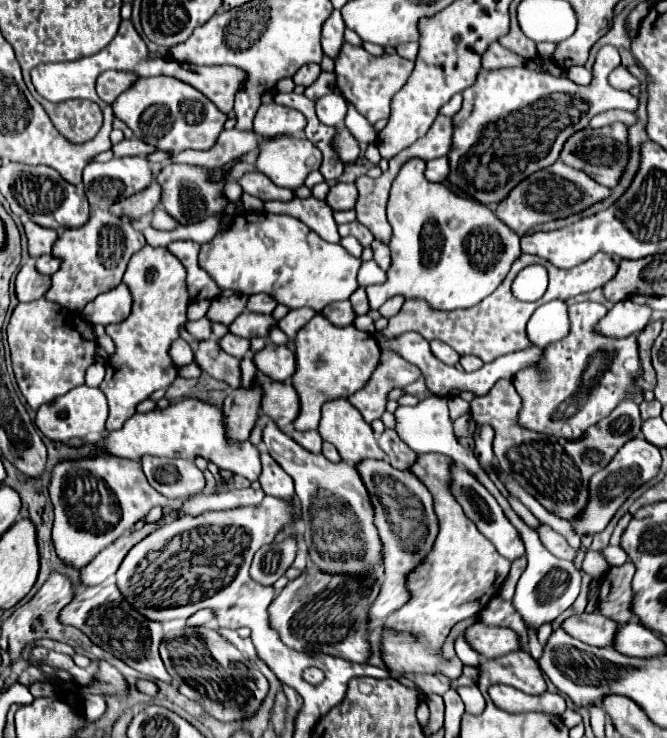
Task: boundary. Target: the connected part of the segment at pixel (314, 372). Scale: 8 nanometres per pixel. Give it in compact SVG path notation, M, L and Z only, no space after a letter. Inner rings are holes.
M318 313L296 335L296 373L292 377L294 389L300 397L302 409L294 421L296 431L318 429L322 403L338 397L350 397L366 385L380 361L380 347L376 339L356 327L336 327L322 313Z

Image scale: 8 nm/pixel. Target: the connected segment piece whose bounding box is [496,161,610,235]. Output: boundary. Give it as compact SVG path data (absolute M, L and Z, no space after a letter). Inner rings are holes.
M558 161L556 165L550 165L548 169L540 169L540 173L532 173L532 177L526 177L524 181L520 181L520 185L516 185L516 189L512 189L512 193L508 193L506 201L498 203L496 215L518 235L524 235L534 225L582 213L584 209L588 209L590 205L594 205L606 197L610 197L608 187L592 181L586 173L572 169L570 165L564 165L562 161ZM562 181L564 181L566 189L562 189Z

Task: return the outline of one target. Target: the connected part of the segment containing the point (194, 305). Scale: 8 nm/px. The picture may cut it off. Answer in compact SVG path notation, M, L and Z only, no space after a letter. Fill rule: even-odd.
M198 300L190 302L187 310L188 321L196 321L204 317L208 311L210 300Z

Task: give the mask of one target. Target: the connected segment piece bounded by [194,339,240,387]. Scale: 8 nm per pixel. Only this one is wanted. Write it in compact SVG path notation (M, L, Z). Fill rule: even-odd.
M214 339L200 341L198 351L194 355L196 355L196 363L202 367L202 371L212 375L214 379L222 379L230 387L240 385L240 361L236 357L224 353Z

